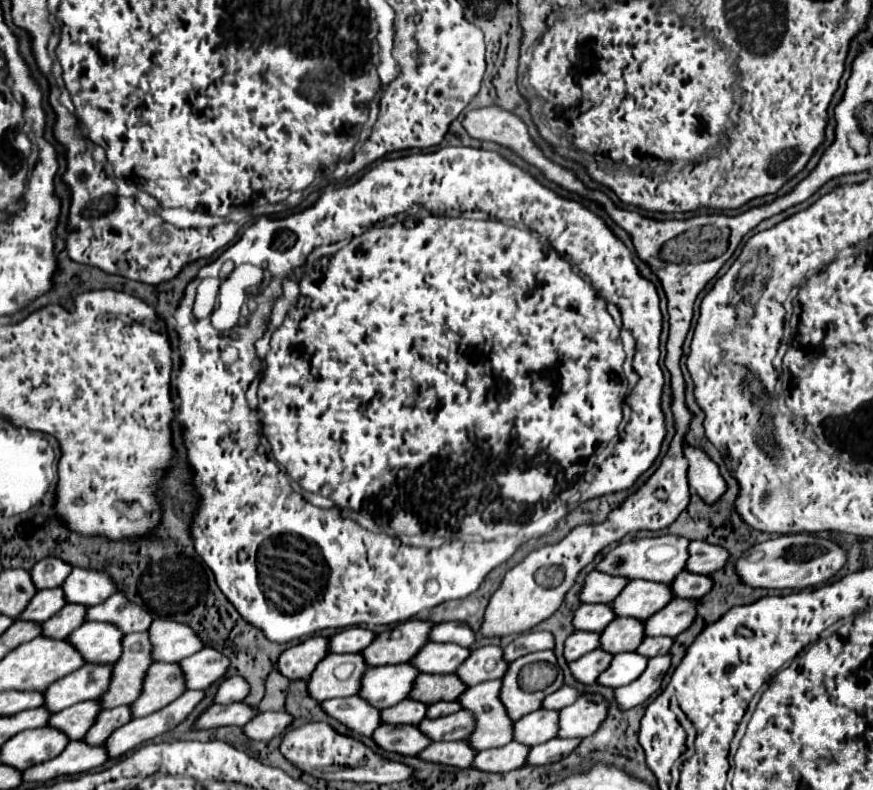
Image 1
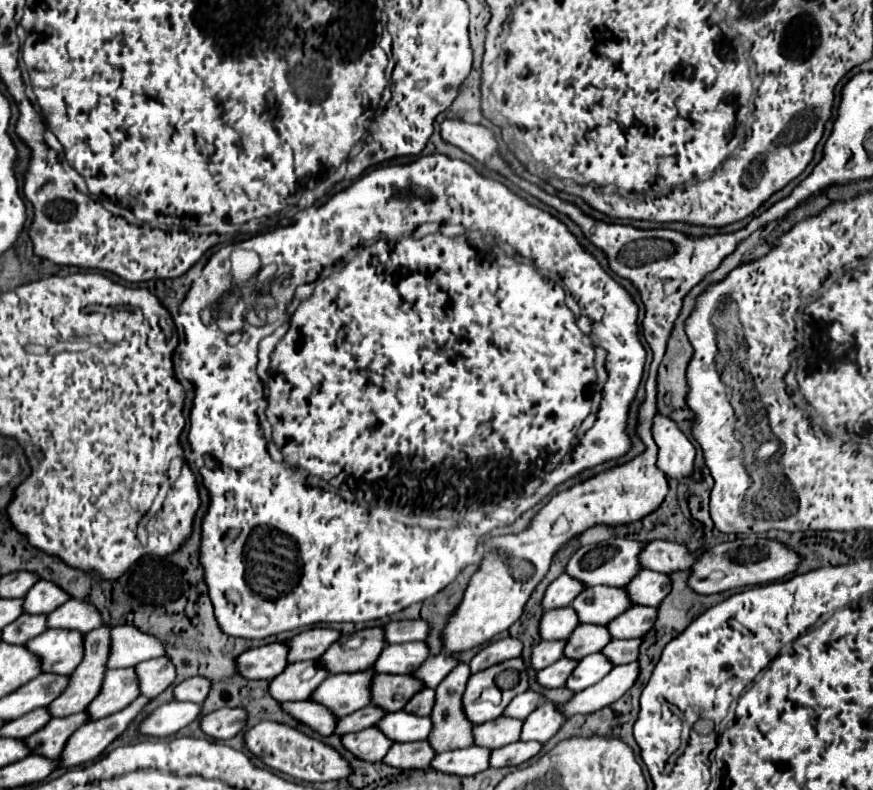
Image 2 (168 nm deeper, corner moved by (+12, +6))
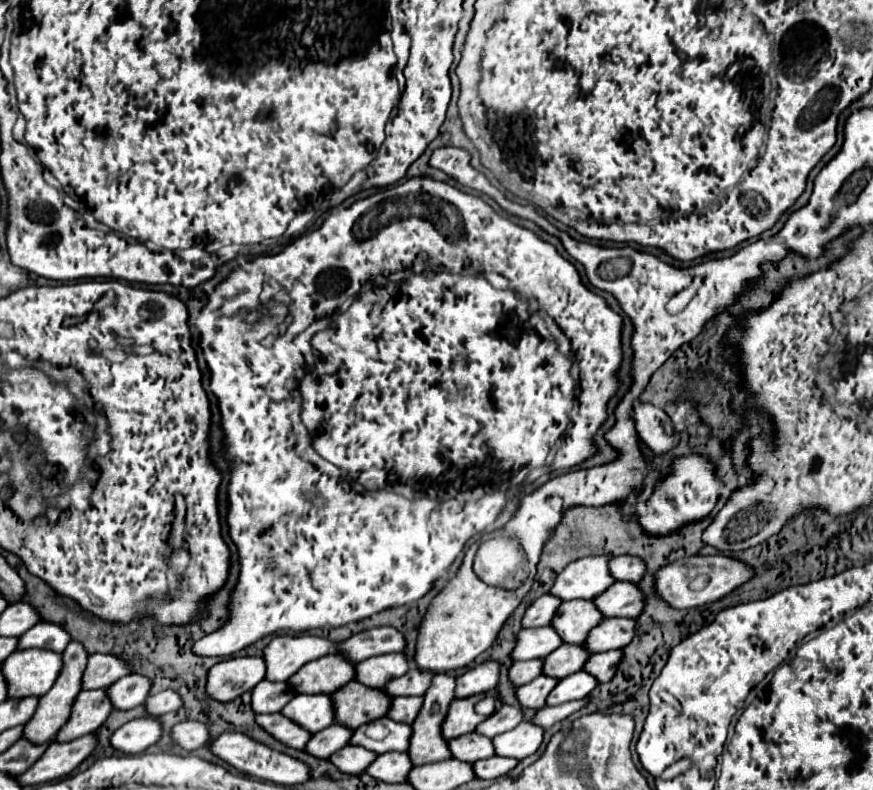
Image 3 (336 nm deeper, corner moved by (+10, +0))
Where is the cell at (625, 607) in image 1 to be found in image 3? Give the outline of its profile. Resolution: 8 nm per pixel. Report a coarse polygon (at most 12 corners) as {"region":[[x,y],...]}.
{"region":[[592,600],[560,604],[550,626],[582,644],[602,620]]}

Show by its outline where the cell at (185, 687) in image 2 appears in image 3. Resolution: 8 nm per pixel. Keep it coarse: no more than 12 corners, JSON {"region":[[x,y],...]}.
{"region":[[174,690],[148,696],[148,716],[160,718],[178,710],[180,700]]}

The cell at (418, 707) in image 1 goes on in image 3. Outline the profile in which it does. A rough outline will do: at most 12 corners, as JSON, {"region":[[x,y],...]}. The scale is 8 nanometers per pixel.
{"region":[[332,724],[304,746],[314,758],[330,758],[350,740],[348,728]]}

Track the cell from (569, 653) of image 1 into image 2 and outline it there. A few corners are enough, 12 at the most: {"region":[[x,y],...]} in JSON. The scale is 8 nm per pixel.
{"region":[[566,640],[540,642],[532,668],[554,664],[564,656]]}

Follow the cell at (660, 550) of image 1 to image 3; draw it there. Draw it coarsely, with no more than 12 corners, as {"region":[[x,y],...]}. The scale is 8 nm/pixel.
{"region":[[608,556],[580,558],[556,578],[550,594],[592,600],[616,580]]}

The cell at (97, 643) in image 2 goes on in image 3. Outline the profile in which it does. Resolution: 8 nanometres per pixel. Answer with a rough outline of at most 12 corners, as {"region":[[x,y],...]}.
{"region":[[70,642],[50,692],[40,696],[22,738],[46,744],[70,716],[86,650]]}

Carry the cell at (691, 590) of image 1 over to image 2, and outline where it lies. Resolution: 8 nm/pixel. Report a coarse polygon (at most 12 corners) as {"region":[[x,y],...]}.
{"region":[[642,570],[626,588],[634,604],[660,606],[668,574]]}

